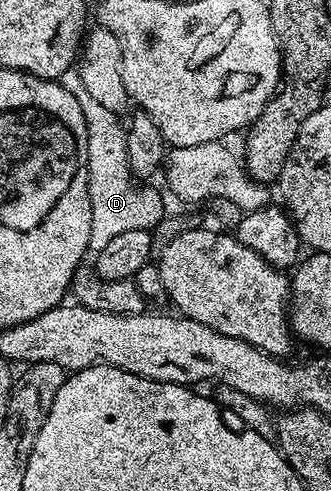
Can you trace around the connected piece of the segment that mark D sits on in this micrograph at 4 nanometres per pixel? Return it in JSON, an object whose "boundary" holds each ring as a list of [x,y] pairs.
{"boundary":[[[74,67],[65,70],[58,78],[59,84],[77,98],[77,106],[81,106],[81,114],[85,114],[85,130],[87,131],[87,181],[89,182],[89,202],[93,210],[93,226],[89,230],[89,249],[92,253],[98,253],[108,245],[117,234],[129,230],[154,229],[161,217],[165,215],[163,208],[163,196],[155,188],[142,188],[142,183],[137,182],[132,175],[130,164],[127,161],[125,124],[113,110],[107,110],[85,90],[81,82],[81,74]]]}

